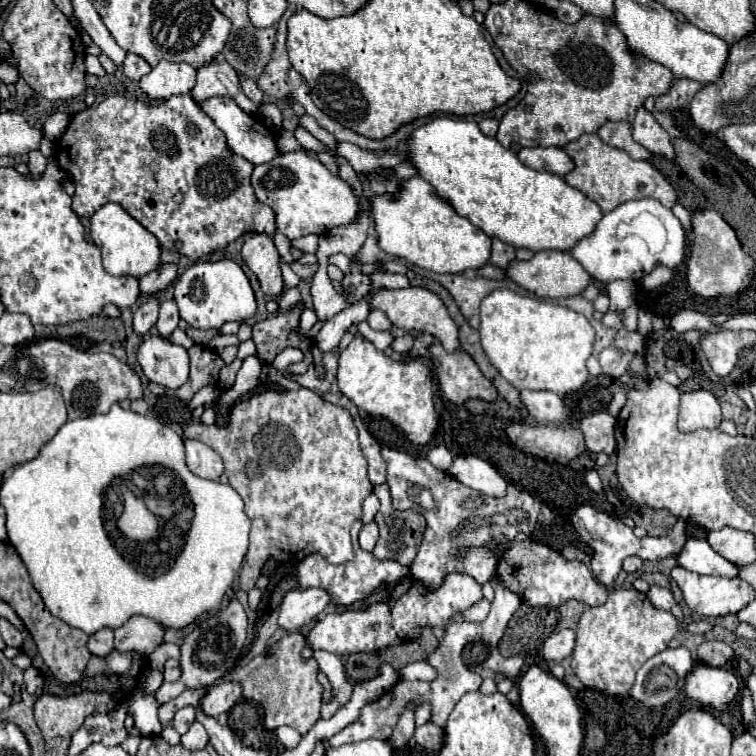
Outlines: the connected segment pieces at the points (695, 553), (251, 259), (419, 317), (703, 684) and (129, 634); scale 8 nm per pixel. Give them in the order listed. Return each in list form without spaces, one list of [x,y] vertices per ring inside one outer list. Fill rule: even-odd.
[[[689,539],[677,555],[677,565],[699,575],[723,575],[737,577],[739,567],[715,553],[705,539]]]
[[[255,233],[243,243],[241,257],[245,265],[257,275],[263,293],[279,297],[283,293],[283,279],[279,269],[279,253],[273,239],[265,233]]]
[[[407,287],[407,289],[397,289],[397,291],[381,289],[373,295],[369,305],[371,305],[371,309],[379,309],[379,311],[387,313],[389,321],[397,327],[403,327],[409,331],[419,331],[419,333],[427,331],[429,335],[437,337],[447,353],[453,353],[459,349],[459,329],[453,323],[453,319],[449,317],[447,307],[435,293],[431,293],[423,287]]]
[[[695,663],[685,679],[683,693],[705,705],[713,707],[717,711],[727,709],[727,705],[735,699],[739,691],[739,681],[733,673],[721,667],[709,667],[705,663]]]
[[[135,615],[125,625],[115,629],[115,649],[117,651],[137,651],[149,655],[155,647],[163,643],[165,627],[149,617]]]

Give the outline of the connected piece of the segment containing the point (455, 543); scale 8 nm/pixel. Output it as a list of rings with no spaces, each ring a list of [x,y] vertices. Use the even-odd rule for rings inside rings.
[[[387,447],[381,449],[381,455],[387,463],[387,485],[391,489],[393,507],[415,509],[427,521],[411,573],[429,591],[437,591],[451,573],[471,575],[479,585],[489,583],[495,577],[499,555],[505,547],[505,541],[495,543],[495,537],[505,537],[509,541],[523,531],[531,539],[535,529],[551,527],[555,521],[563,519],[549,505],[529,493],[517,491],[513,485],[509,485],[505,497],[485,497],[435,469],[426,458],[416,458]]]

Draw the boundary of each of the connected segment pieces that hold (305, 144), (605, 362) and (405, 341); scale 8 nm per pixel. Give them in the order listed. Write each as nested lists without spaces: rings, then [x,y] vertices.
[[[297,127],[295,129],[295,139],[299,141],[299,145],[303,147],[303,149],[309,149],[309,151],[329,151],[321,141],[317,141],[309,131],[305,131],[303,127]]]
[[[613,347],[603,349],[601,355],[599,355],[599,363],[601,363],[603,375],[609,375],[609,377],[619,377],[627,369],[627,363],[631,359],[633,357],[629,353],[619,353]]]
[[[411,335],[397,337],[397,339],[393,339],[393,343],[391,343],[391,349],[397,351],[397,353],[407,353],[411,347],[413,347],[413,337],[411,337]]]

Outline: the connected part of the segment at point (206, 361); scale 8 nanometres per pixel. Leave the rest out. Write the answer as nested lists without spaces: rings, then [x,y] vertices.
[[[193,345],[189,349],[189,357],[191,357],[191,375],[187,379],[185,385],[181,385],[179,389],[175,391],[161,391],[161,387],[157,383],[149,383],[149,389],[153,395],[173,395],[173,397],[179,397],[183,403],[189,403],[191,397],[205,385],[217,385],[217,375],[219,375],[219,369],[225,365],[221,361],[221,357],[211,351],[209,347],[203,347],[203,345]]]

